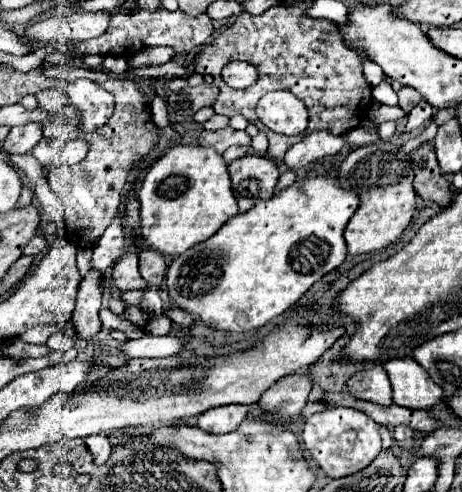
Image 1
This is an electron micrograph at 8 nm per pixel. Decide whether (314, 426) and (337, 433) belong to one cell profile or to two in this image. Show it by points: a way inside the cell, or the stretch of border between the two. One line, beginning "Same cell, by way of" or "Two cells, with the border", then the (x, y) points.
Same cell, by way of (327, 426)

